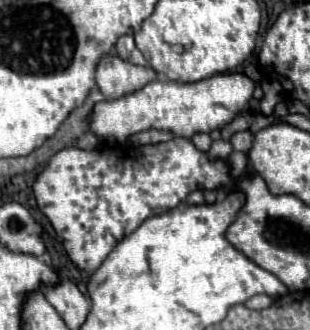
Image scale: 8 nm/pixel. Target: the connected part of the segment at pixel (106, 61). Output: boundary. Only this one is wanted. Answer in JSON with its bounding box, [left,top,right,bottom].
[96,54,156,100]

